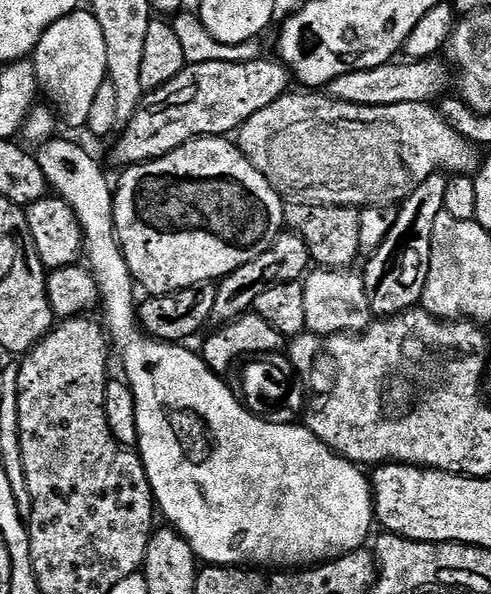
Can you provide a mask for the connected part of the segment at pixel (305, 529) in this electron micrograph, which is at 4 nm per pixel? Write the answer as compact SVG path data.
M53 138L39 145L38 159L40 169L44 171L49 185L58 191L59 199L63 200L76 211L76 217L80 219L80 228L84 231L87 255L97 256L100 259L100 272L98 271L98 283L100 285L100 299L104 308L104 320L107 335L111 343L120 351L120 360L124 363L124 376L132 387L132 400L136 403L136 436L140 439L138 455L144 464L148 475L148 481L152 487L154 504L157 509L164 511L164 516L169 525L175 528L191 546L192 551L205 565L208 566L271 566L276 570L296 570L301 566L315 566L321 562L334 560L338 556L344 556L348 552L355 552L365 547L364 539L371 537L372 524L374 528L374 505L372 503L372 485L367 475L363 476L361 469L346 460L338 453L332 451L327 444L323 444L310 429L294 424L271 424L265 420L259 420L254 413L248 411L238 399L237 393L232 392L223 384L221 377L207 367L203 359L196 352L192 353L186 346L177 346L175 343L165 343L162 340L153 339L145 332L138 321L138 297L134 287L132 271L128 269L128 263L124 252L120 249L120 242L116 239L116 223L112 217L112 202L114 199L113 185L108 185L100 164L88 152L83 152L76 144L68 140Z

